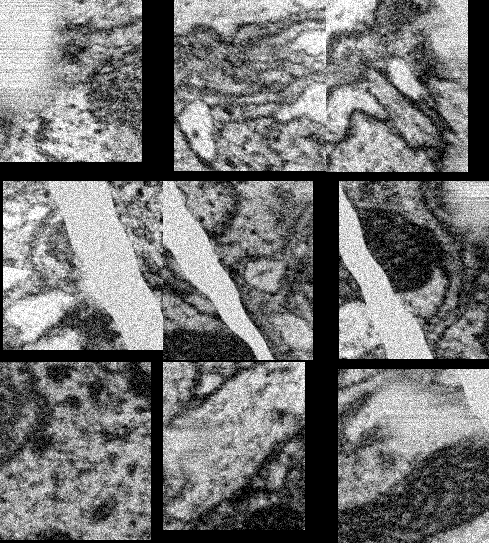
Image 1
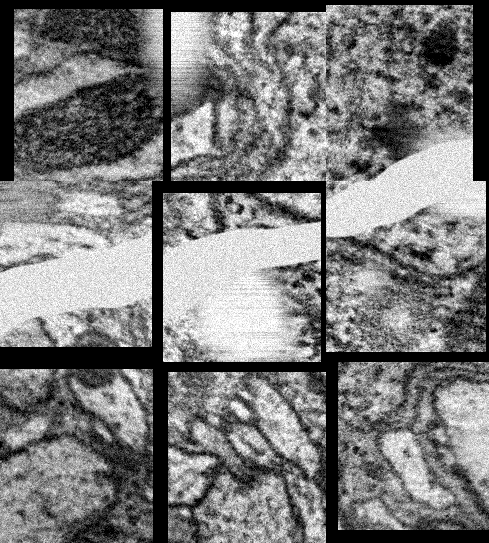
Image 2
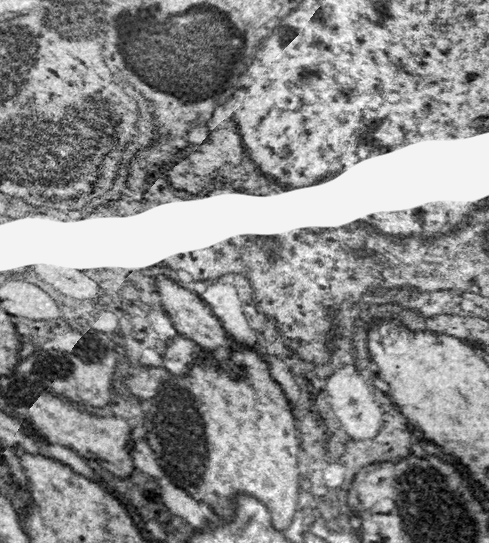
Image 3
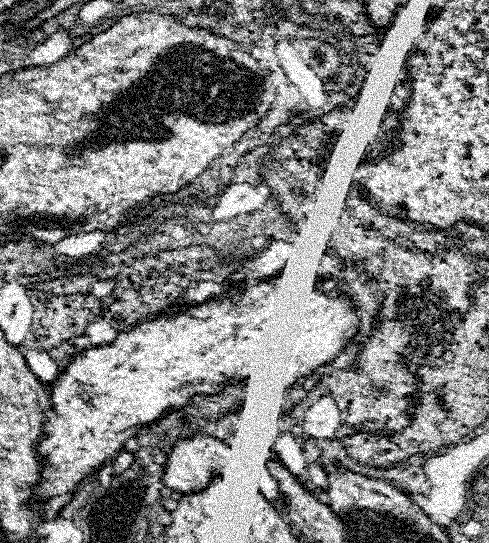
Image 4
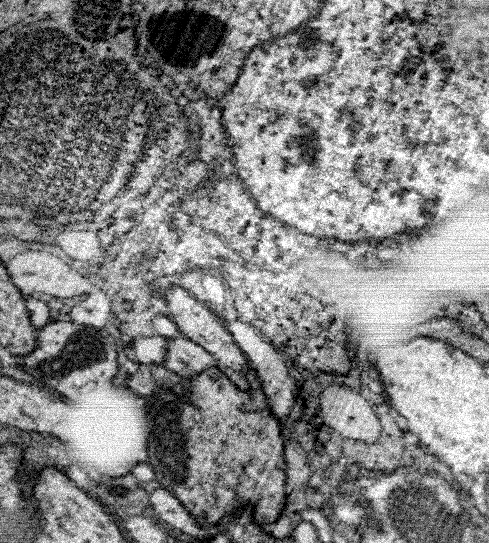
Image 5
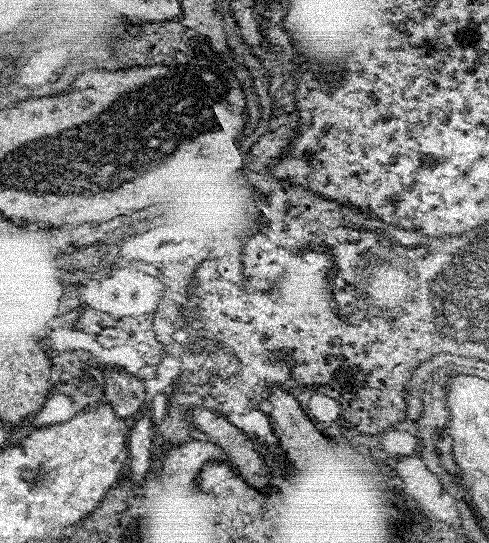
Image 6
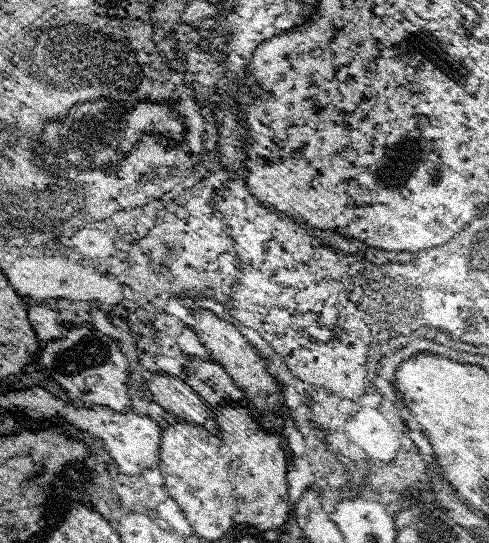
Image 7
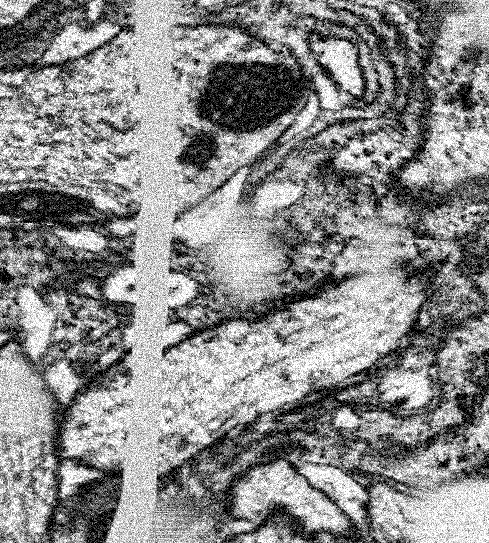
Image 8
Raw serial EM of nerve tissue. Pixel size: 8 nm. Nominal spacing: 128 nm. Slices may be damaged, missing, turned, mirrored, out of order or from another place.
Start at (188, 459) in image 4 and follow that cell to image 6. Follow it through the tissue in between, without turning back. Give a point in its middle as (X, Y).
(179, 466)

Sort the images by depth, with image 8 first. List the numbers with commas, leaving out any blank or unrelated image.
8, 4, 1, 6, 2, 7, 5, 3

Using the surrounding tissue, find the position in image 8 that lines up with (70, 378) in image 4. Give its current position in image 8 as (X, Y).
(94, 384)

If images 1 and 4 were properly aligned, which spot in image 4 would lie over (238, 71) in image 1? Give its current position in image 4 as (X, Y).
(59, 242)

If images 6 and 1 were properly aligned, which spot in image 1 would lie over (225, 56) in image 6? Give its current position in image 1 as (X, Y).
(405, 234)

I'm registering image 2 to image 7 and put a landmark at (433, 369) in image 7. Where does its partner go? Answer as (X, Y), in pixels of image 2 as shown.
(449, 376)

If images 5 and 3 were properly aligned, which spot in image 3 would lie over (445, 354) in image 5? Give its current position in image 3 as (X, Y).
(461, 360)

